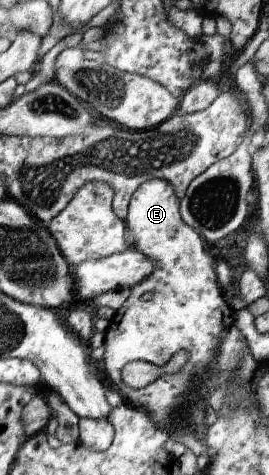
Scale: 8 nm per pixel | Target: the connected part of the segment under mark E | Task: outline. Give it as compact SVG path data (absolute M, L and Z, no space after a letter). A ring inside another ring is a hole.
M161 178L144 181L131 196L128 212L123 220L113 211L111 206L113 197L114 191L109 184L87 182L77 190L64 211L49 222L49 233L52 233L57 240L57 245L60 246L61 253L68 258L70 266L79 265L85 260L106 258L129 249L136 249L156 261L158 266L154 272L140 284L131 287L131 295L115 312L114 318L109 321L104 333L103 365L105 365L107 375L111 377L114 389L119 392L125 405L145 412L154 426L165 431L167 435L171 435L171 431L180 428L189 428L191 431L192 427L189 427L183 410L192 406L196 400L193 385L197 385L203 374L214 365L222 336L233 325L236 325L238 313L225 299L225 293L216 278L215 261L205 252L202 237L183 221L179 211L180 198L175 193L172 184ZM147 291L153 293L151 299L141 299L141 295ZM181 349L187 349L190 352L190 359L185 370L158 377L153 383L140 390L129 387L123 381L122 371L129 362L144 361L162 366Z

